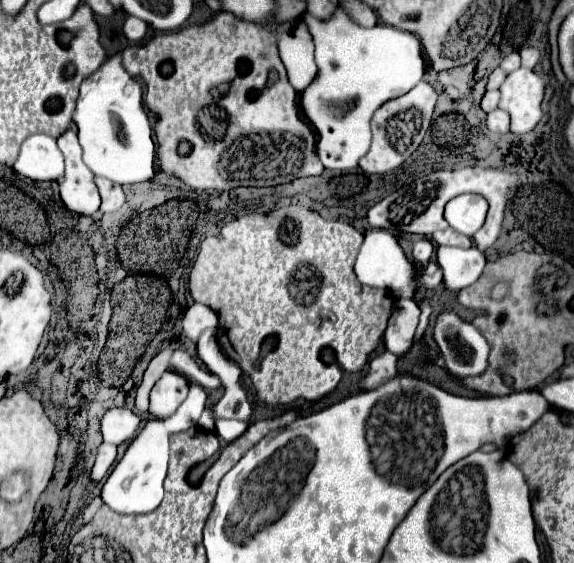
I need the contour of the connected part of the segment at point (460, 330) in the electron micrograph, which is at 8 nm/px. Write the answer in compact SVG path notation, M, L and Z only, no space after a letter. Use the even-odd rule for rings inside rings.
M445 307L439 315L437 315L437 321L435 321L435 327L433 327L433 339L437 341L439 345L439 351L445 359L445 367L451 375L455 377L475 377L475 375L483 375L489 367L489 343L487 339L483 337L483 333L467 323L465 319L461 319L451 307Z

